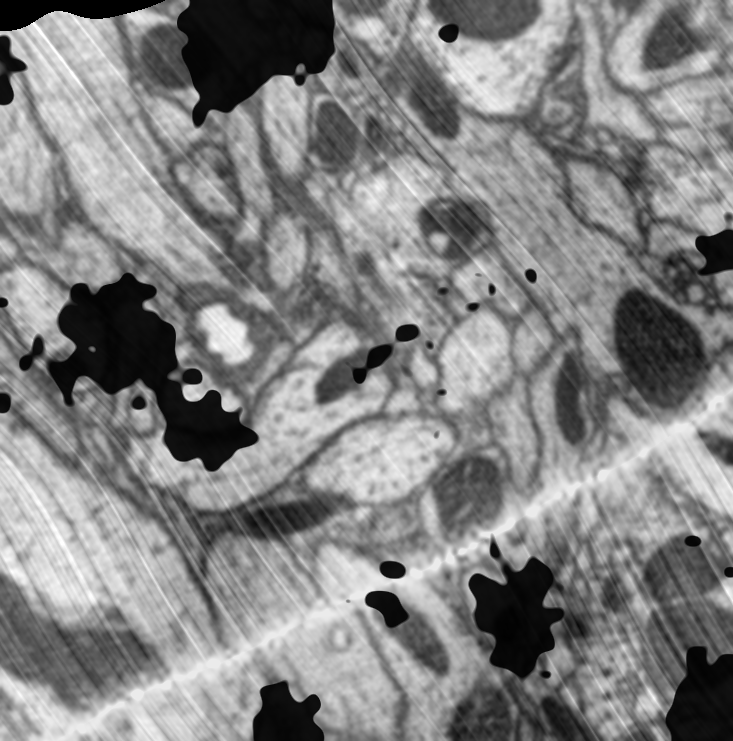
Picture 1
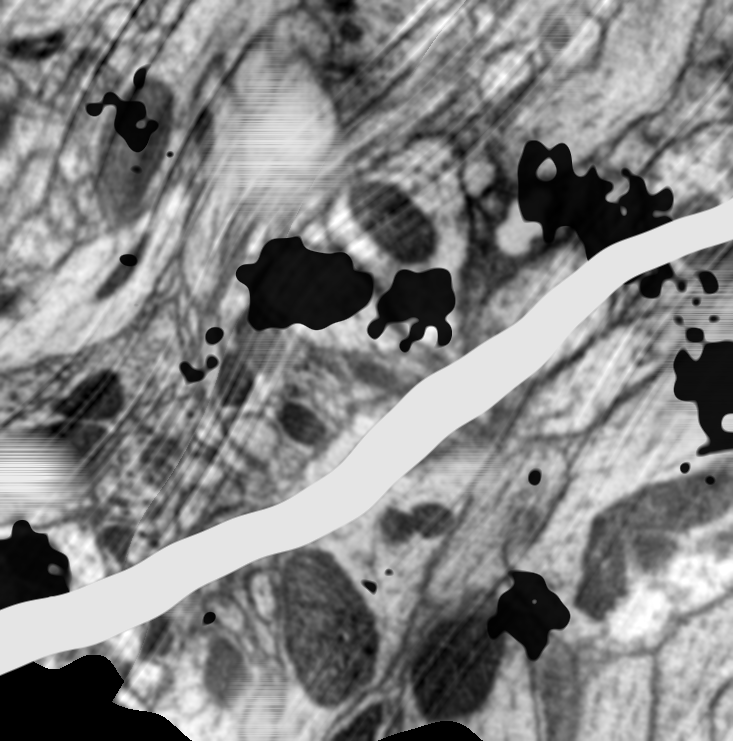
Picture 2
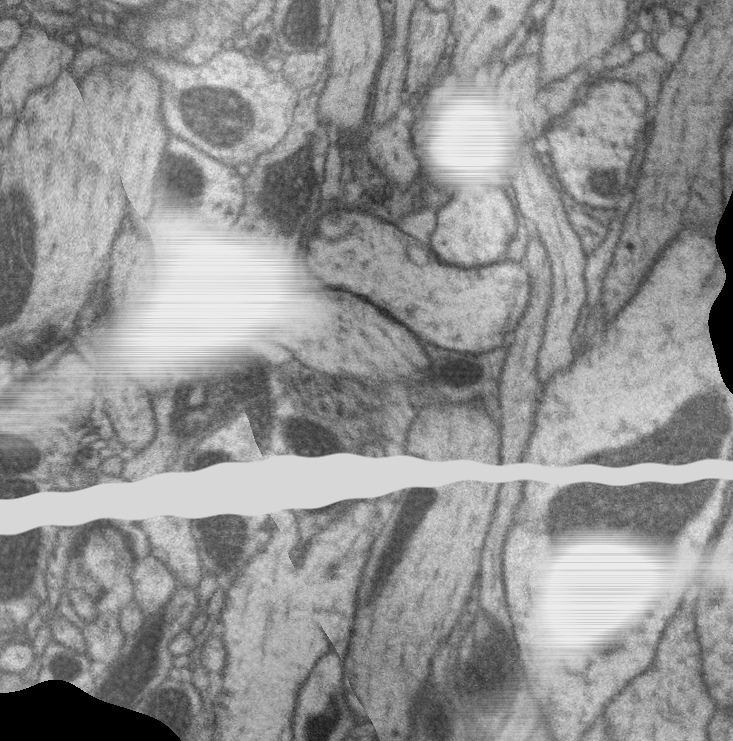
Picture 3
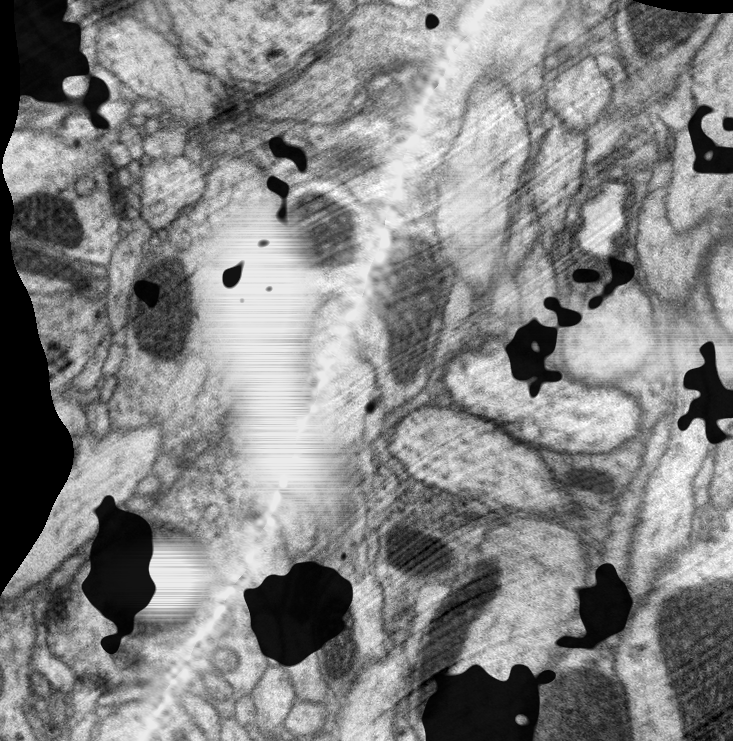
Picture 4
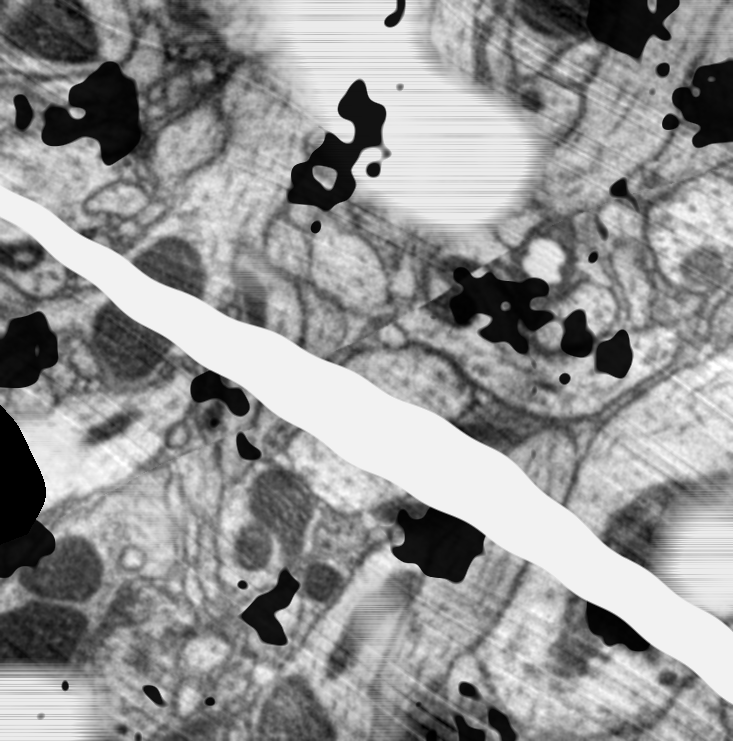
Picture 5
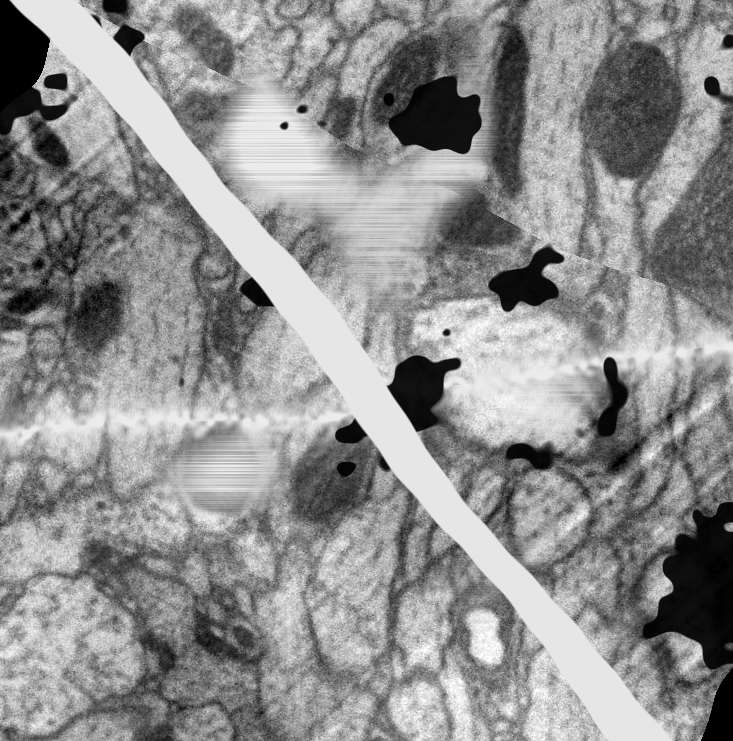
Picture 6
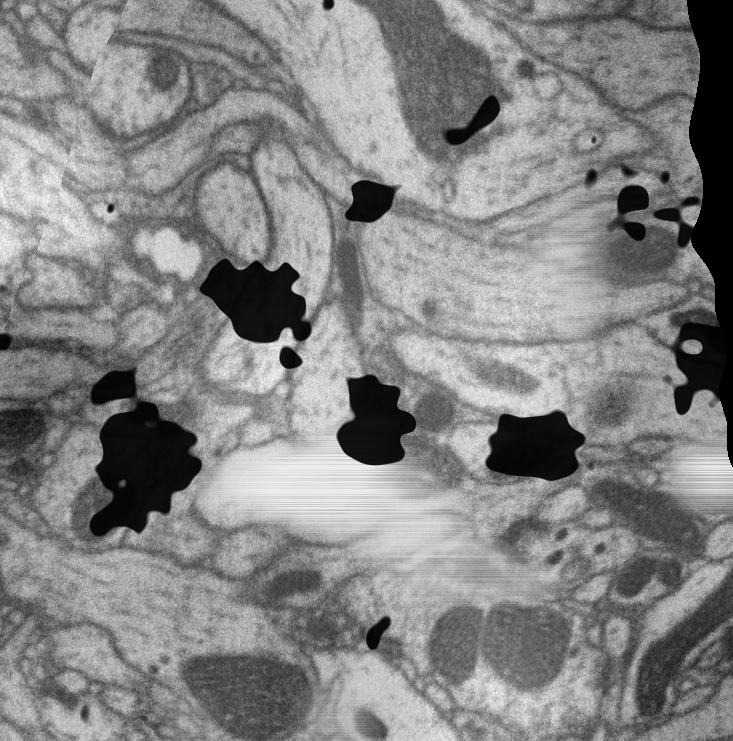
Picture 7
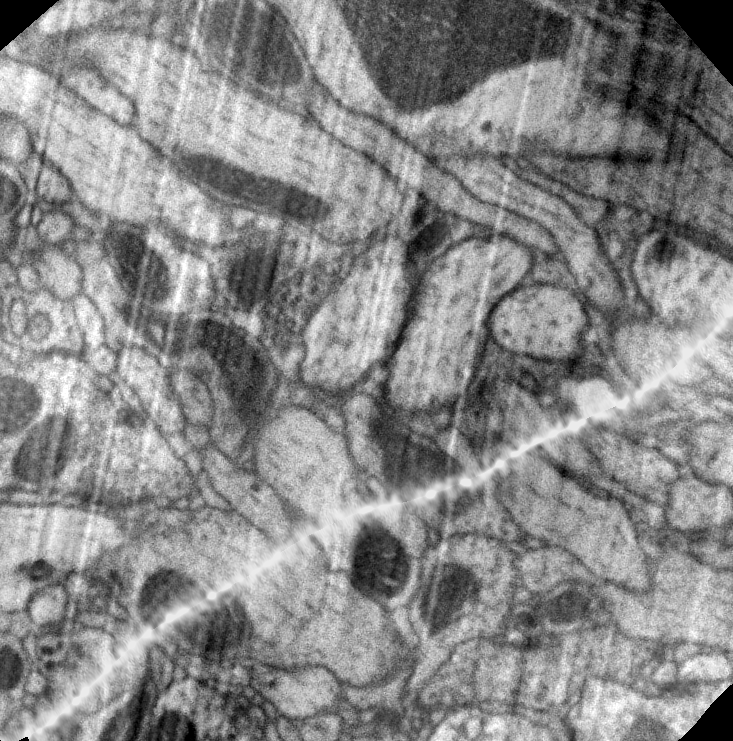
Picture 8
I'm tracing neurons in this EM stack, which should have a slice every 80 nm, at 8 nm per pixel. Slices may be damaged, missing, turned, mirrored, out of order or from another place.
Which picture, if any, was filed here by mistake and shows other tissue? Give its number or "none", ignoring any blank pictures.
none

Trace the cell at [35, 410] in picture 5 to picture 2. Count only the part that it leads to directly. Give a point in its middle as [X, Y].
[36, 245]

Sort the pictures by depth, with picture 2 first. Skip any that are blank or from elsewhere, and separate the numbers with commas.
2, 5, 1, 7, 3, 8, 4, 6

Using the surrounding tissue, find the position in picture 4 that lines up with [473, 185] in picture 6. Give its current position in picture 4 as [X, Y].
[437, 582]

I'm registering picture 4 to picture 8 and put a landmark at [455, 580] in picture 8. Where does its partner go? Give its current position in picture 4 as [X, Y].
[367, 168]

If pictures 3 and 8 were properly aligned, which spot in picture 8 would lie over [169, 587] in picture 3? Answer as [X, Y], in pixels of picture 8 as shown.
[79, 273]

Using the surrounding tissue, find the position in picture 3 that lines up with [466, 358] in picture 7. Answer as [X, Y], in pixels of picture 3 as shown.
[364, 530]

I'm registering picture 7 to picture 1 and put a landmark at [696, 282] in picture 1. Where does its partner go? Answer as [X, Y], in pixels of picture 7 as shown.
[177, 735]

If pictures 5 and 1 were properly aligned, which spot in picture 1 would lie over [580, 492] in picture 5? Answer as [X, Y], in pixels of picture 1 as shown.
[192, 596]

